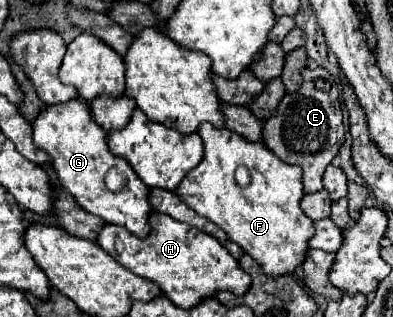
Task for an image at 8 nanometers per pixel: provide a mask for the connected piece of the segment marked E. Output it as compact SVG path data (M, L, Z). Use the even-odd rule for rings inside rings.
M304 68L304 82L296 94L286 94L278 106L278 114L264 122L264 144L284 162L298 164L304 170L304 192L320 192L324 188L322 176L326 166L334 160L338 150L344 144L344 126L342 126L342 106L338 84L324 68ZM322 78L330 84L330 90L324 92L316 88L316 80Z

